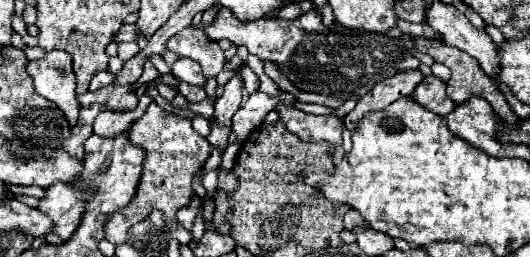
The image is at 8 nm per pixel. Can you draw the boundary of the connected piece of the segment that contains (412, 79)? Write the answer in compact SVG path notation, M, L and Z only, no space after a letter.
M406 69L406 71L398 71L396 75L380 81L372 91L368 91L364 97L360 97L356 107L342 119L344 127L348 131L354 131L356 123L368 111L380 111L380 109L388 107L390 103L394 103L396 99L412 95L412 91L422 81L422 77L424 75L418 69Z

